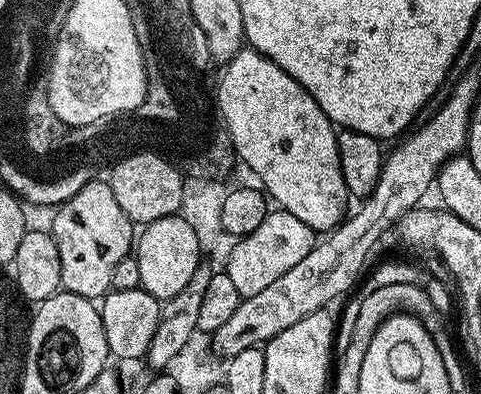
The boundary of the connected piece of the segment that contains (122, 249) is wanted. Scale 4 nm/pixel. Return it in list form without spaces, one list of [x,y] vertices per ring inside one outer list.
[[[95,179],[76,195],[63,201],[54,213],[52,236],[60,251],[62,289],[81,297],[101,299],[111,292],[112,271],[120,259],[131,256],[136,241],[136,226],[124,215],[112,187],[105,180]]]

